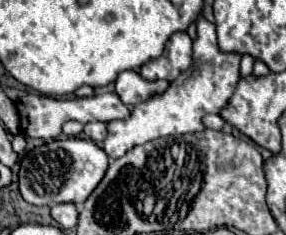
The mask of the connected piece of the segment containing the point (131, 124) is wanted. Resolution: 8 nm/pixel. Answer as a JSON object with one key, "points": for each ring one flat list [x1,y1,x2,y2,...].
{"points":[[205,17,197,19,197,37,193,41,195,63,183,71,163,93,151,95,147,101,131,107,127,119,117,119,109,123,109,135,103,141,103,151,109,159,117,159,135,145,143,145,151,139,167,135,185,135,203,131,203,117,217,113,231,99,237,79,239,79,239,53,219,53,215,25]]}

